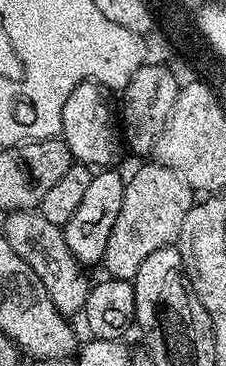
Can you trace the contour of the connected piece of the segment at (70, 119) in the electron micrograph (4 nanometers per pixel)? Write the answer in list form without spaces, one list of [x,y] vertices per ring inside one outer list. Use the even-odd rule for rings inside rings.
[[[82,80],[74,88],[74,92],[70,92],[70,96],[66,96],[66,104],[62,108],[62,128],[60,134],[64,142],[70,148],[73,159],[77,163],[83,164],[89,168],[112,168],[117,165],[116,161],[120,158],[120,146],[122,150],[122,130],[118,125],[118,118],[112,115],[112,106],[108,103],[109,95],[106,93],[105,87],[96,80]]]

